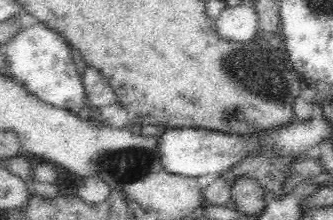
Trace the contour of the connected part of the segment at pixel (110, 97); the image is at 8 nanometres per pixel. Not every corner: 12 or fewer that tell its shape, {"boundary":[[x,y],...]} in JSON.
{"boundary":[[86,65],[81,76],[87,101],[94,108],[117,101],[110,82]]}

